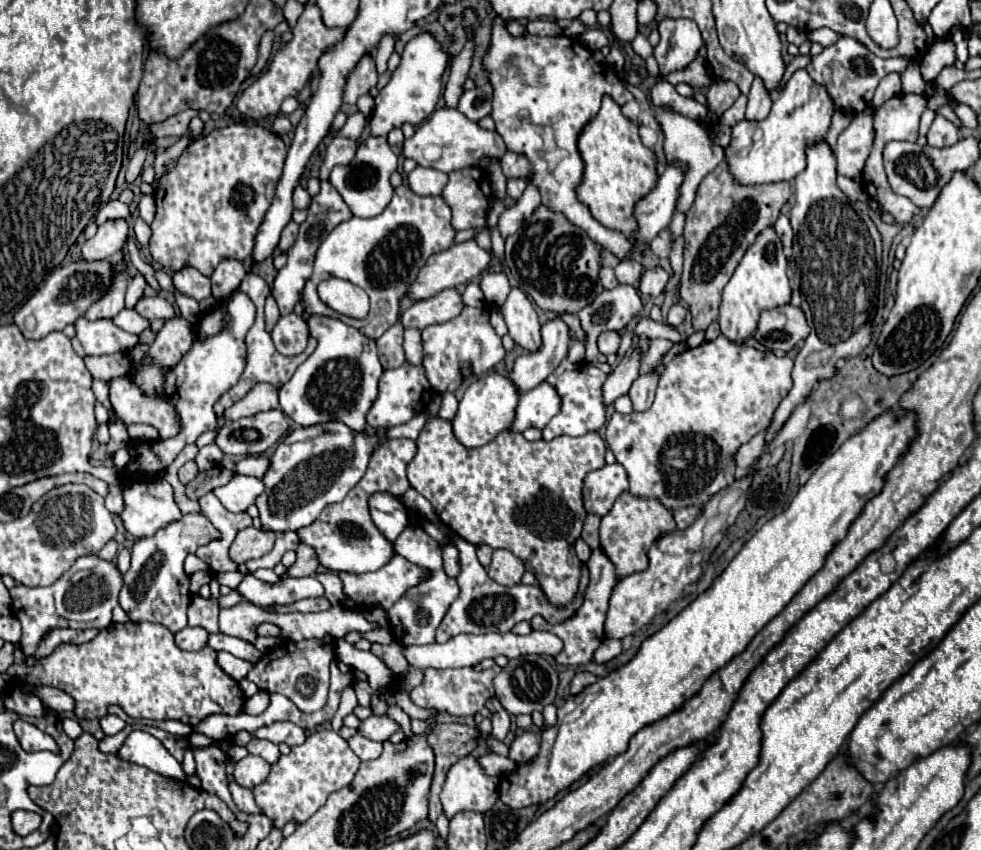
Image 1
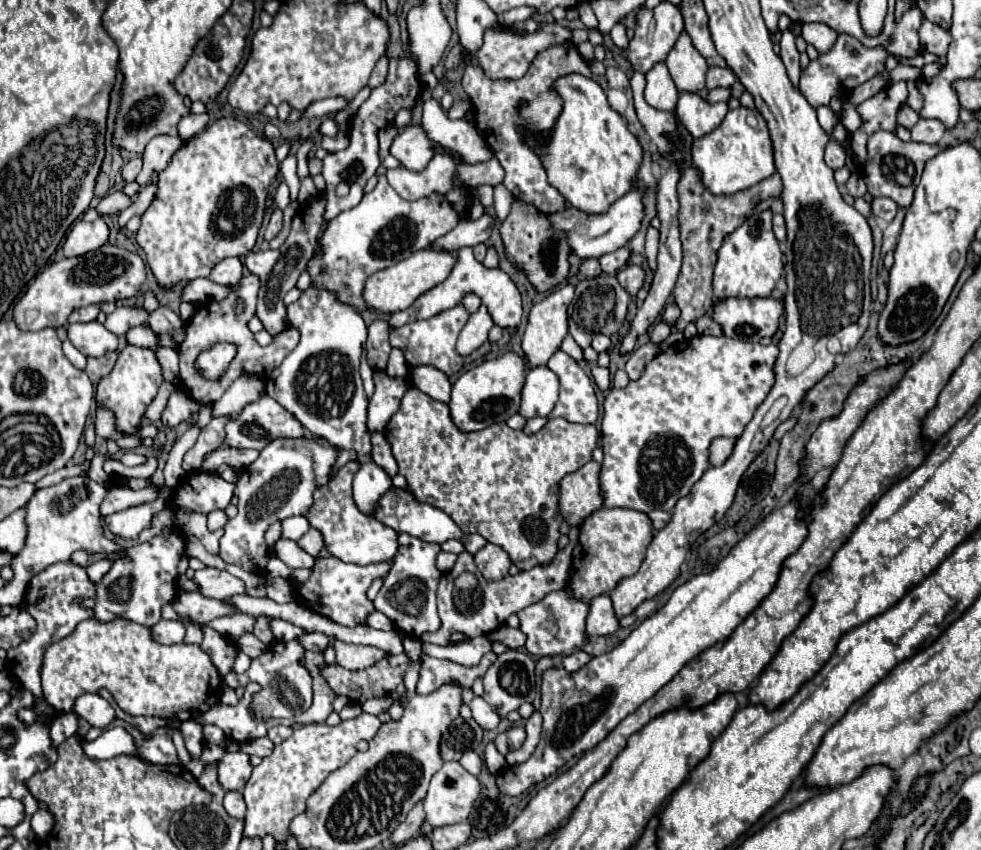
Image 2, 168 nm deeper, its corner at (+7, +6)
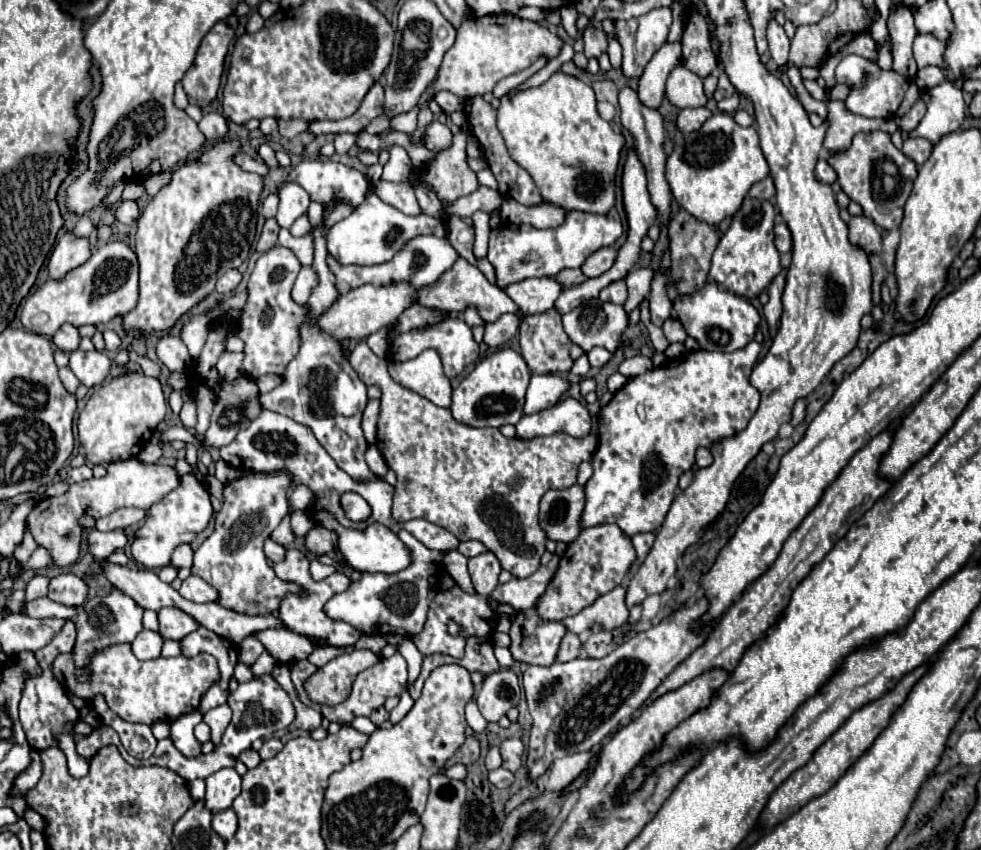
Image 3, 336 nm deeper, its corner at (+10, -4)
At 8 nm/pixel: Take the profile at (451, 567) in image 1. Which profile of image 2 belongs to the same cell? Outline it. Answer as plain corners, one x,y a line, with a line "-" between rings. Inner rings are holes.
441,552
441,554
437,556
437,568
445,574
445,570
451,570
451,568
453,568
455,560
457,560
455,554
451,554
451,552

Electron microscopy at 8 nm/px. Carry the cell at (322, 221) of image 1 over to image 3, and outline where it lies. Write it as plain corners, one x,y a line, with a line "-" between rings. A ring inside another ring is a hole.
276,244
272,250
264,252
250,274
248,280
248,302
242,310
238,336
246,342
244,352
244,364
242,374
248,378
258,378
264,374
282,374
286,364
296,356
296,350
300,346
298,328
300,322
304,322
304,306
298,306
290,298
292,284
300,272
302,264
296,258
296,254
280,244

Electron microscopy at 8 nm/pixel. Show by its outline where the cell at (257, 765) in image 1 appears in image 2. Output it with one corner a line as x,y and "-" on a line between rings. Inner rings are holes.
225,752
225,756
217,762
217,780
225,790
243,790
245,782
251,776
253,766
249,764
249,756
243,752

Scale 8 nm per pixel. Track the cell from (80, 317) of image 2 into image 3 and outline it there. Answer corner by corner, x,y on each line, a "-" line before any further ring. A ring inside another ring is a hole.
64,324
64,326
54,334
54,344
56,344
60,350
64,350
64,352
76,350
76,348
80,346
80,340
82,340
82,336
80,336
80,332
78,332
78,328
76,328
74,324

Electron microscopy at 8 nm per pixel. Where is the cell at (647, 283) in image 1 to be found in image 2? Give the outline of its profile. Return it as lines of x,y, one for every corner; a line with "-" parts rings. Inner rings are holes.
629,264
625,268
621,268
617,272
617,280
619,284
625,288
625,292
635,298
635,294
639,292
639,288
643,286
643,280
645,280
645,270
641,266
635,266
635,264

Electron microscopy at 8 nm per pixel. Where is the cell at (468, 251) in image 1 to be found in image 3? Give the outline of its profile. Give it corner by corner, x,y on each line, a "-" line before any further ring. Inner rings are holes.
408,280
392,282
388,286
364,284
360,288
346,292
344,296
340,296
340,302
336,302
336,306
332,306
332,310
328,310
328,314
324,314
324,318
320,318
320,328
328,330
328,334
332,334
334,338
340,338
340,340
350,340
350,338
364,340
370,334
374,334
376,330
396,324
400,314
406,308
410,308
412,302
418,298
418,292
420,292
420,288
414,288

